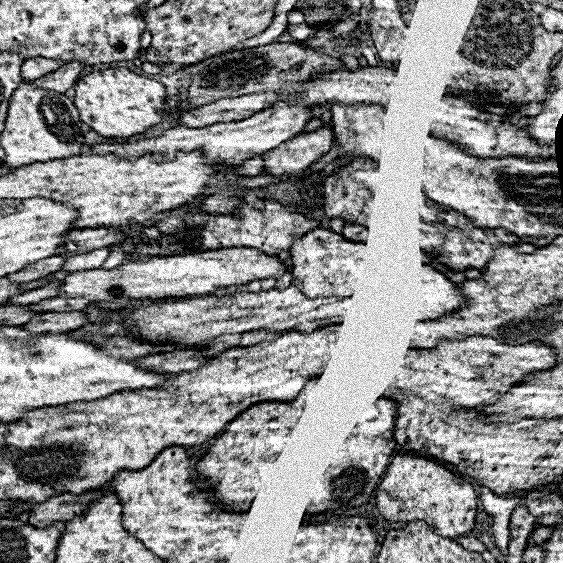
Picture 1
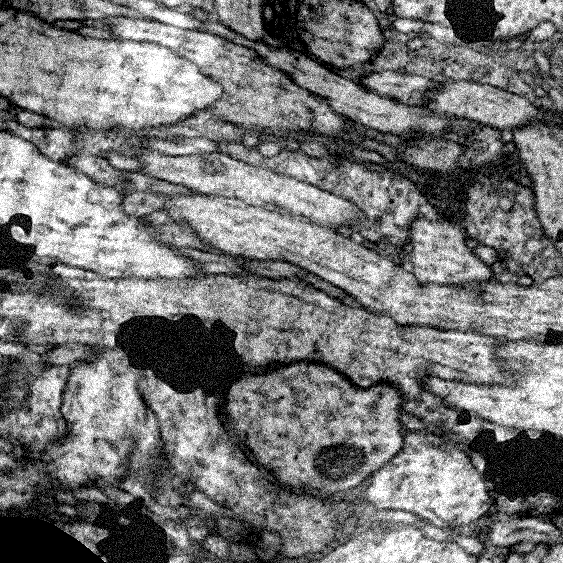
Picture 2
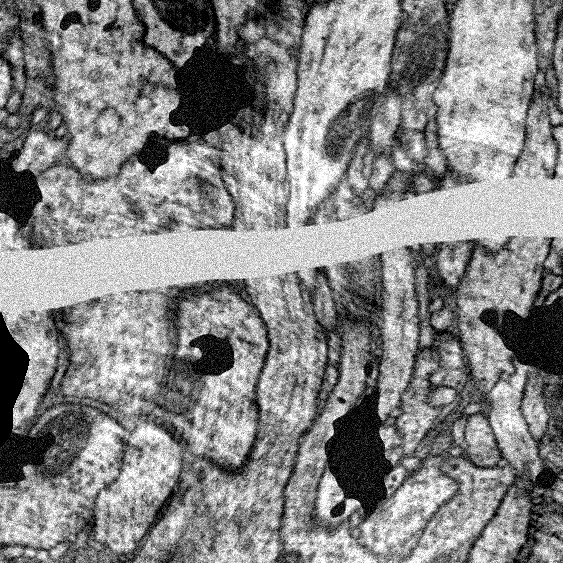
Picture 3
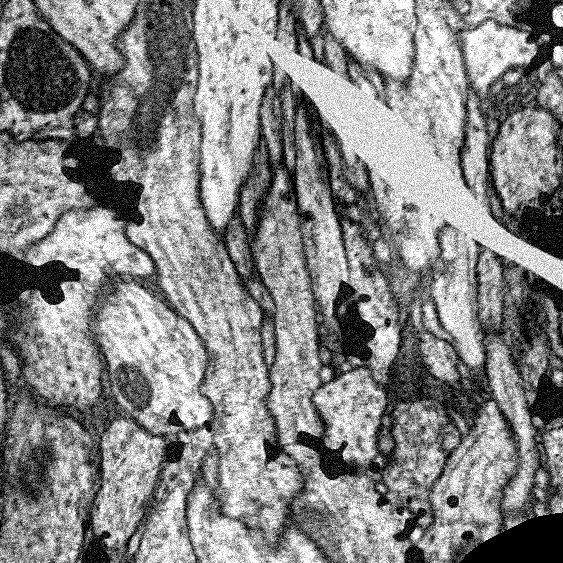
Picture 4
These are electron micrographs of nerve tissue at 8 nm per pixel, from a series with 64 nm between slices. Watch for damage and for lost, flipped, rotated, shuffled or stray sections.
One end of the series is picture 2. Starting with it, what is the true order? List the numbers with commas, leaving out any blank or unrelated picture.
2, 4, 1, 3

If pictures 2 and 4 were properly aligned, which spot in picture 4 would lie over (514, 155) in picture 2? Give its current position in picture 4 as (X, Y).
(478, 412)

